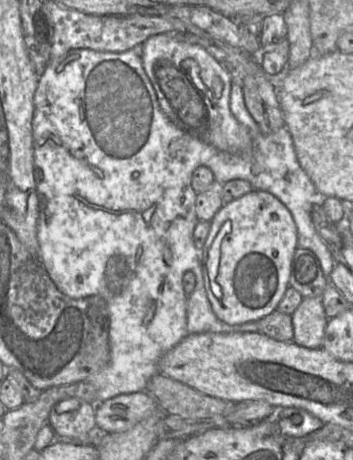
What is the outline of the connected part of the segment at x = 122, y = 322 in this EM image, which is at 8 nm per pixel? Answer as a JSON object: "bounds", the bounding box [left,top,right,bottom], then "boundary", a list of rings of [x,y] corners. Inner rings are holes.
{"bounds":[33,48,336,403],"boundary":[[[132,48],[124,52],[99,52],[92,49],[74,49],[58,59],[52,59],[45,67],[44,72],[39,76],[38,85],[33,98],[33,106],[33,157],[36,190],[39,201],[37,224],[37,240],[39,246],[38,259],[54,284],[65,295],[73,299],[94,295],[104,298],[107,303],[111,359],[104,370],[86,379],[86,381],[90,382],[97,390],[98,403],[121,394],[146,391],[150,378],[159,373],[159,361],[161,357],[183,340],[188,335],[188,332],[191,334],[198,333],[199,331],[237,333],[259,328],[258,321],[239,325],[229,325],[219,320],[214,314],[208,300],[204,286],[201,251],[195,247],[193,240],[194,228],[199,220],[195,211],[197,193],[192,188],[191,179],[193,171],[197,167],[204,165],[210,168],[214,174],[215,180],[221,184],[225,184],[233,179],[242,179],[248,181],[253,189],[267,191],[274,195],[286,206],[293,217],[297,227],[298,247],[309,249],[317,256],[323,274],[326,277],[329,277],[332,272],[336,262],[329,247],[324,243],[316,231],[311,218],[313,204],[320,200],[320,195],[311,179],[299,164],[291,133],[287,127],[282,127],[272,134],[263,134],[246,108],[243,89],[238,84],[231,84],[229,106],[233,116],[240,124],[247,127],[252,138],[252,148],[250,151],[244,153],[229,153],[218,150],[185,133],[168,119],[160,108],[155,90],[143,68],[139,48]],[[187,271],[192,271],[195,275],[195,288],[189,296],[186,295],[183,288],[183,275]]]}

